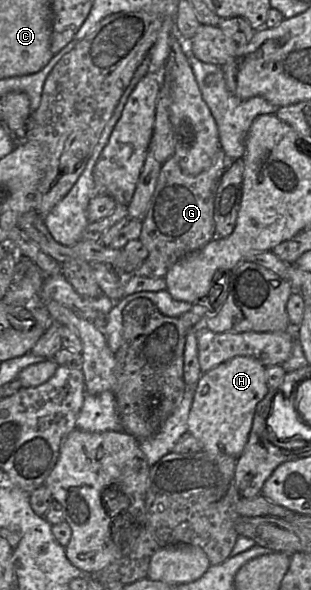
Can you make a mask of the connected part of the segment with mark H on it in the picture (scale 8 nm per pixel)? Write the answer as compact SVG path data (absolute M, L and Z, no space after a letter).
M250 356L234 357L203 373L195 386L188 432L203 444L203 451L238 458L253 424L257 404L267 395L266 367Z

